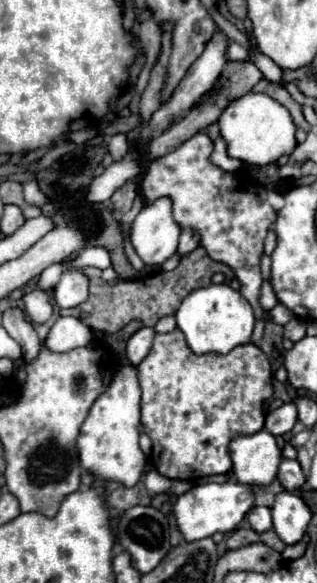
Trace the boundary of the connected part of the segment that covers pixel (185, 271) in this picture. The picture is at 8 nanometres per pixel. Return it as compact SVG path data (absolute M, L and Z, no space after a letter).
M196 247L196 251L184 255L180 265L172 271L160 271L160 273L150 275L150 277L142 277L142 279L134 279L134 281L120 281L116 285L104 283L98 269L94 269L94 267L86 267L82 271L90 279L90 297L88 297L86 303L76 307L76 311L62 311L62 315L74 315L84 325L88 325L90 329L100 329L100 331L106 331L106 333L120 331L132 319L142 321L146 327L154 327L160 317L174 315L176 309L180 307L182 299L192 289L210 285L212 275L218 273L218 271L222 271L228 279L234 279L234 271L230 271L230 267L226 263L210 259L208 253L204 251L204 247Z

